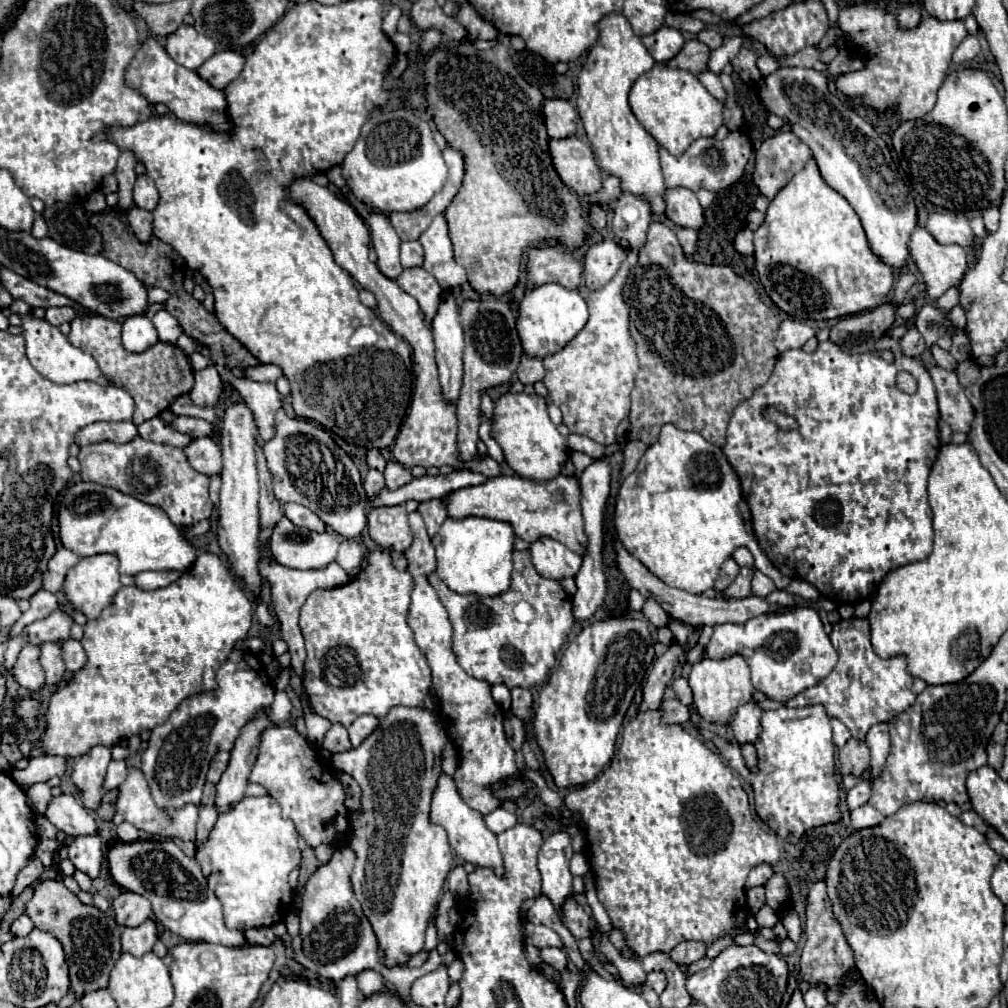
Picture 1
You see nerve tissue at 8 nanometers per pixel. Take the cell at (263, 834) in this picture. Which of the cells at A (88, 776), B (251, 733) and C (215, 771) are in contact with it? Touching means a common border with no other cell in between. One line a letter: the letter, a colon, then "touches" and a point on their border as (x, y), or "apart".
A: apart
B: touches (233, 806)
C: apart

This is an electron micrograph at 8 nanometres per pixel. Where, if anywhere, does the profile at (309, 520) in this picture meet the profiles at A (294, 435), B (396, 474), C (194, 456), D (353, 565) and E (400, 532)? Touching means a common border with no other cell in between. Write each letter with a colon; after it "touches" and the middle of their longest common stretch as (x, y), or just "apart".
A: touches (311, 511)
B: apart
C: apart
D: apart
E: apart

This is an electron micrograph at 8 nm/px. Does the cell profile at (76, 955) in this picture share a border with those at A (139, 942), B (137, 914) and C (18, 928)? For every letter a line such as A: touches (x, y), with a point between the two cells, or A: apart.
A: touches (120, 940)
B: touches (115, 918)
C: touches (31, 919)

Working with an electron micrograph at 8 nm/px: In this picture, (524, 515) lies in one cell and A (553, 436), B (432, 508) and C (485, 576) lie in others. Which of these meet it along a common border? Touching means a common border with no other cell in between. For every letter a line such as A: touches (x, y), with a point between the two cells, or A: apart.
A: touches (533, 479)
B: touches (446, 507)
C: touches (490, 518)

